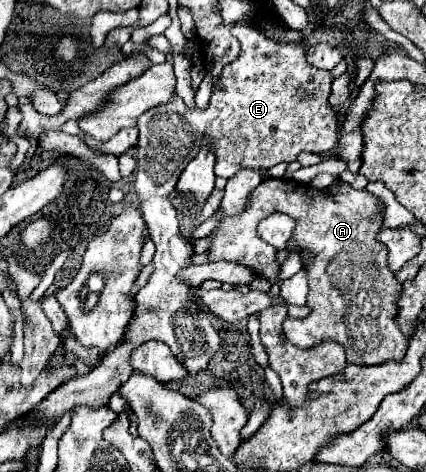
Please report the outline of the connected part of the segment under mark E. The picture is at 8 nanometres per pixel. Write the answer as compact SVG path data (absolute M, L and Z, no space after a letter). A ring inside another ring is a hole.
M234 22L232 34L242 44L240 56L236 58L236 62L230 62L230 66L224 66L224 72L220 74L220 78L216 80L216 84L212 88L210 104L206 110L188 108L184 104L184 100L176 96L166 106L152 108L138 120L140 138L138 138L138 146L136 146L136 154L138 154L136 162L138 164L136 164L134 186L138 196L140 196L140 208L142 208L144 222L148 226L148 236L156 244L156 254L152 258L154 270L148 276L146 284L136 294L136 310L134 310L134 316L126 328L124 340L112 350L112 354L106 354L102 358L100 366L90 370L90 374L72 376L72 380L60 384L56 390L52 390L52 394L48 394L30 412L34 422L52 424L64 412L68 412L70 408L74 408L78 404L88 404L88 406L108 404L108 400L116 392L116 388L119 388L120 384L129 378L132 372L130 354L136 346L144 344L144 340L150 340L150 338L162 340L170 346L172 354L176 356L178 346L180 346L180 338L176 338L176 310L180 310L180 306L188 306L188 314L200 314L200 306L196 306L196 300L190 294L190 286L184 286L184 282L178 280L178 272L184 268L184 262L192 262L194 248L192 248L190 240L180 234L178 214L176 214L172 202L168 200L168 194L176 188L186 164L196 156L196 152L200 148L202 134L210 134L212 144L214 144L214 154L218 160L216 172L224 174L226 178L232 178L240 166L242 168L272 168L280 162L294 162L302 150L308 150L314 154L324 154L324 152L330 152L336 148L338 122L336 122L336 114L330 110L330 104L328 104L330 84L332 84L330 70L316 70L316 66L312 66L306 60L306 48L302 48L302 42L298 42L298 44L272 42L266 36L262 36L262 32L258 32L258 28L254 28L252 24L244 24L244 22Z

